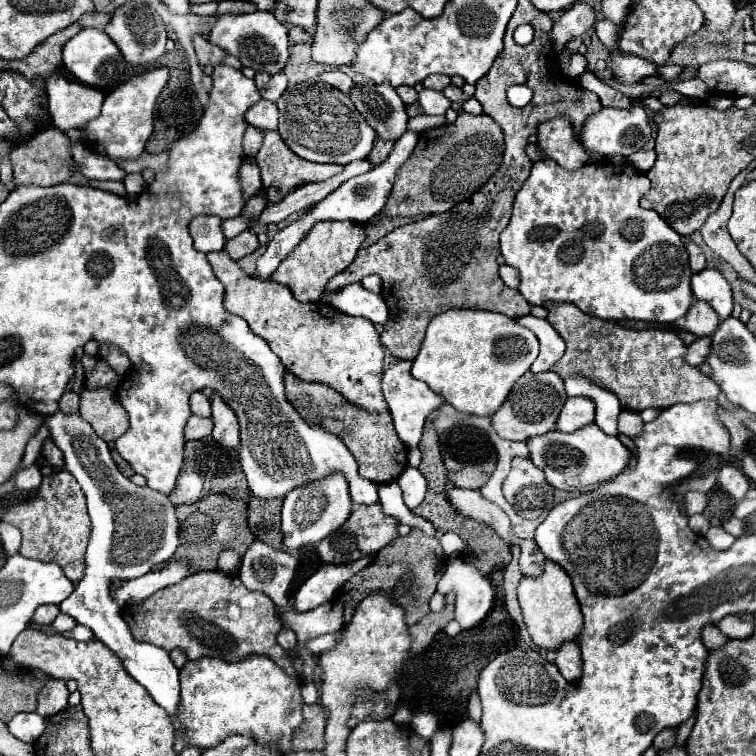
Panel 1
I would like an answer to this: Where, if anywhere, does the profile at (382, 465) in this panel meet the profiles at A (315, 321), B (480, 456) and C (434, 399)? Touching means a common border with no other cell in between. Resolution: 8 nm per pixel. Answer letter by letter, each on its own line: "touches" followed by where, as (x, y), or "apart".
A: touches (338, 391)
B: apart
C: touches (396, 430)

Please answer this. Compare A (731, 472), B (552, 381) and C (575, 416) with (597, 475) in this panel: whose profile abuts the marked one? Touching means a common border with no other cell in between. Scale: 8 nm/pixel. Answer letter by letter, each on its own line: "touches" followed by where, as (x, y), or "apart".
A: apart
B: touches (540, 434)
C: touches (574, 430)

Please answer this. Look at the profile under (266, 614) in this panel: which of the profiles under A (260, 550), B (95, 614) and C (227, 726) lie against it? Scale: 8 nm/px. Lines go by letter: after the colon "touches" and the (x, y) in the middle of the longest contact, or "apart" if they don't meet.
A: touches (257, 590)
B: touches (140, 640)
C: touches (244, 658)

